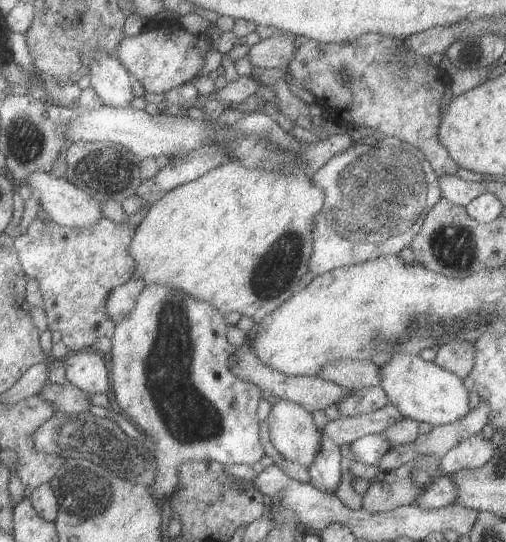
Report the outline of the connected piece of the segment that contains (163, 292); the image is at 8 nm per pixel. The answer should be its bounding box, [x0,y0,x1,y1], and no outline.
[112,283,266,503]

